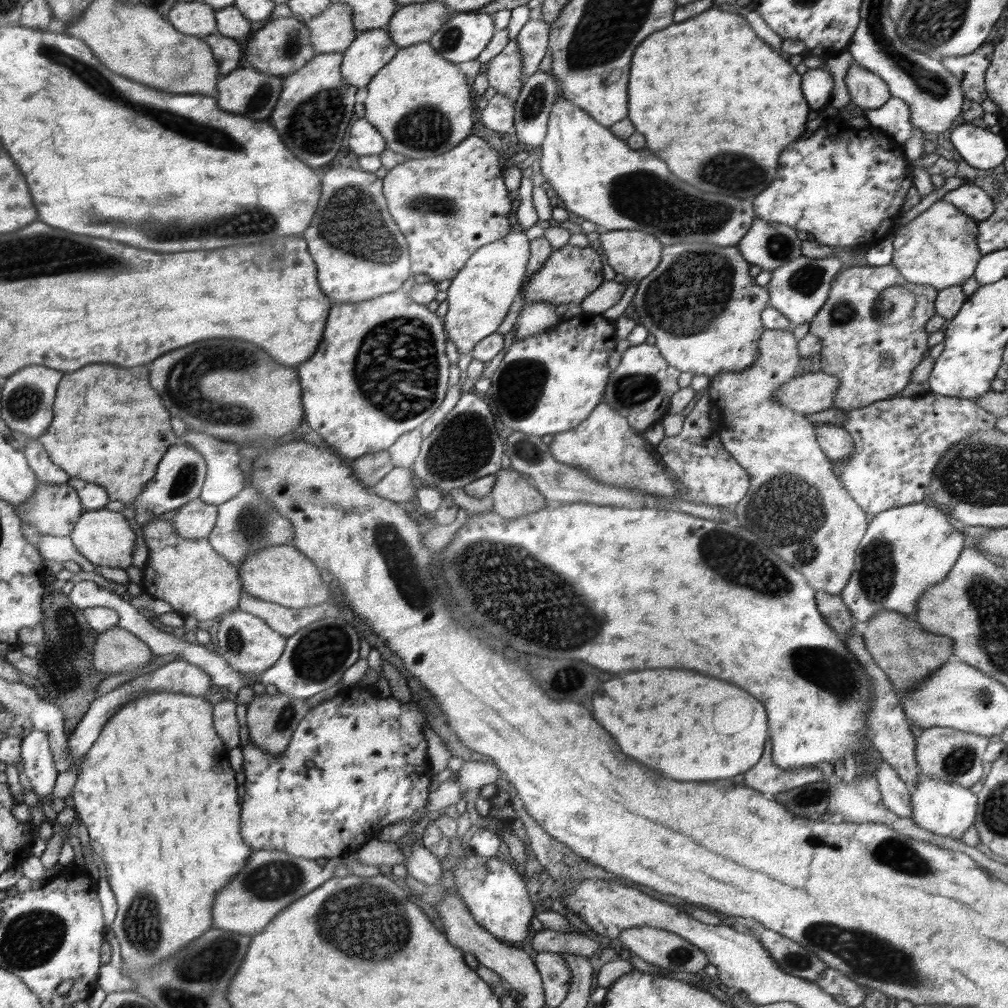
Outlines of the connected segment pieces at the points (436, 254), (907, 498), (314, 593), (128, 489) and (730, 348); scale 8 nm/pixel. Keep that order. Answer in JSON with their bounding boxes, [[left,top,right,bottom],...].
[[382,134,515,283],[833,392,998,515],[237,544,330,609],[39,364,176,508],[633,242,769,378]]

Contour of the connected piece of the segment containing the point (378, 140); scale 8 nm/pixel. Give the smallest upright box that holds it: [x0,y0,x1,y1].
[350,118,387,157]

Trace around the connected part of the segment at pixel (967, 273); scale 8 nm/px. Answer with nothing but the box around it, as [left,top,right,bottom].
[892,200,982,291]

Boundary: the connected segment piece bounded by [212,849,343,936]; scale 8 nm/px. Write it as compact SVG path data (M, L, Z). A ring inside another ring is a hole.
M278 849L254 851L244 870L240 870L213 898L213 928L252 936L261 933L278 913L332 878L336 868L342 866L342 860L343 856L340 856L334 858L334 862L318 866L314 860Z

